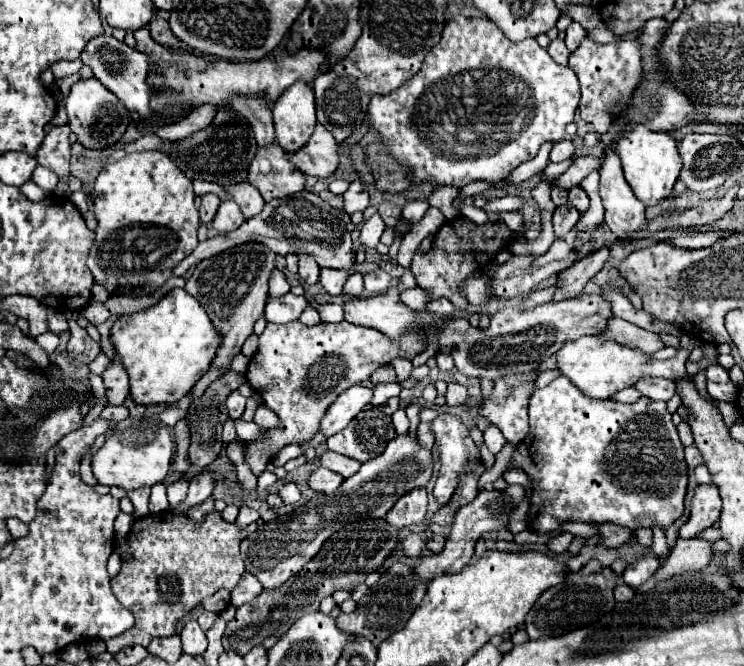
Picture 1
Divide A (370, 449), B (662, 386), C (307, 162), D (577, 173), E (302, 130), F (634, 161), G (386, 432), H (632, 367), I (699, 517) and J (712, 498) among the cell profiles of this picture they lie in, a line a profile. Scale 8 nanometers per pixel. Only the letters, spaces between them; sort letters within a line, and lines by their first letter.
A G
B
C
D
E
F
H
I J

